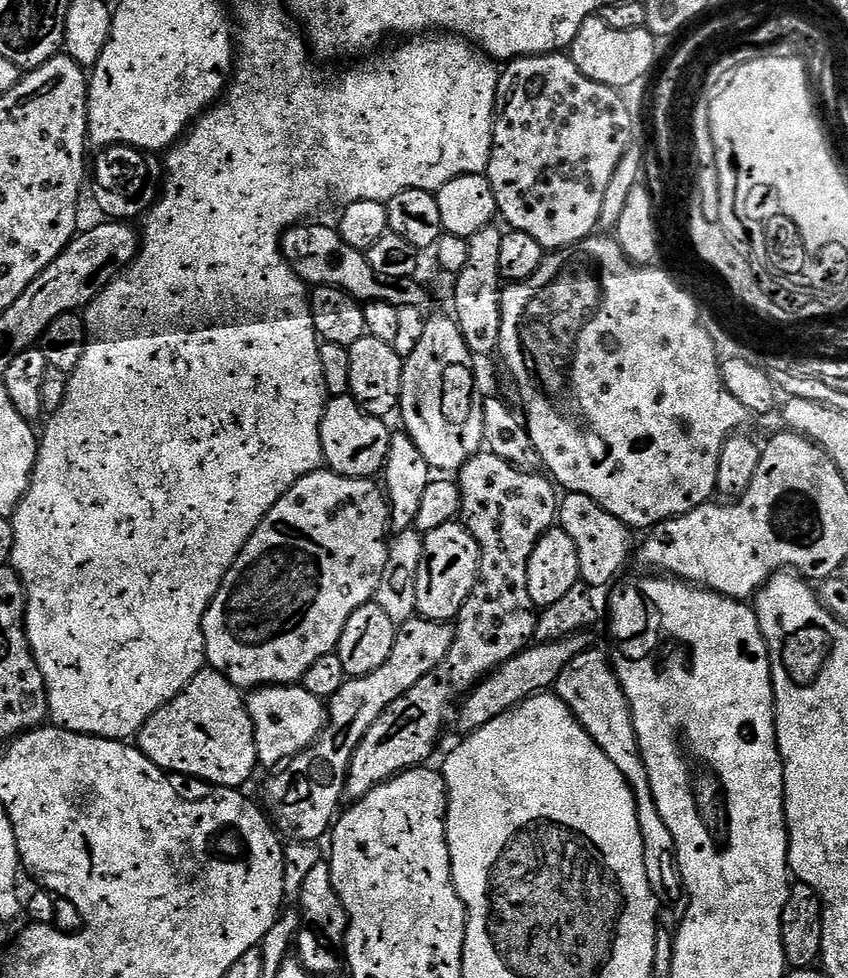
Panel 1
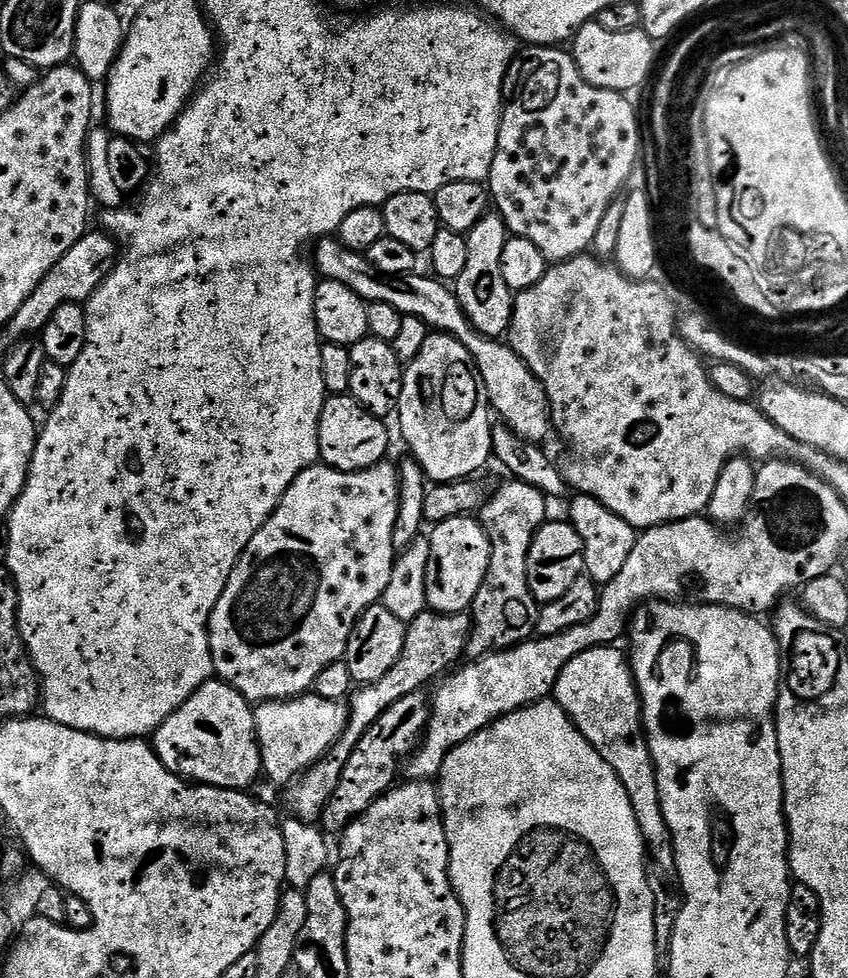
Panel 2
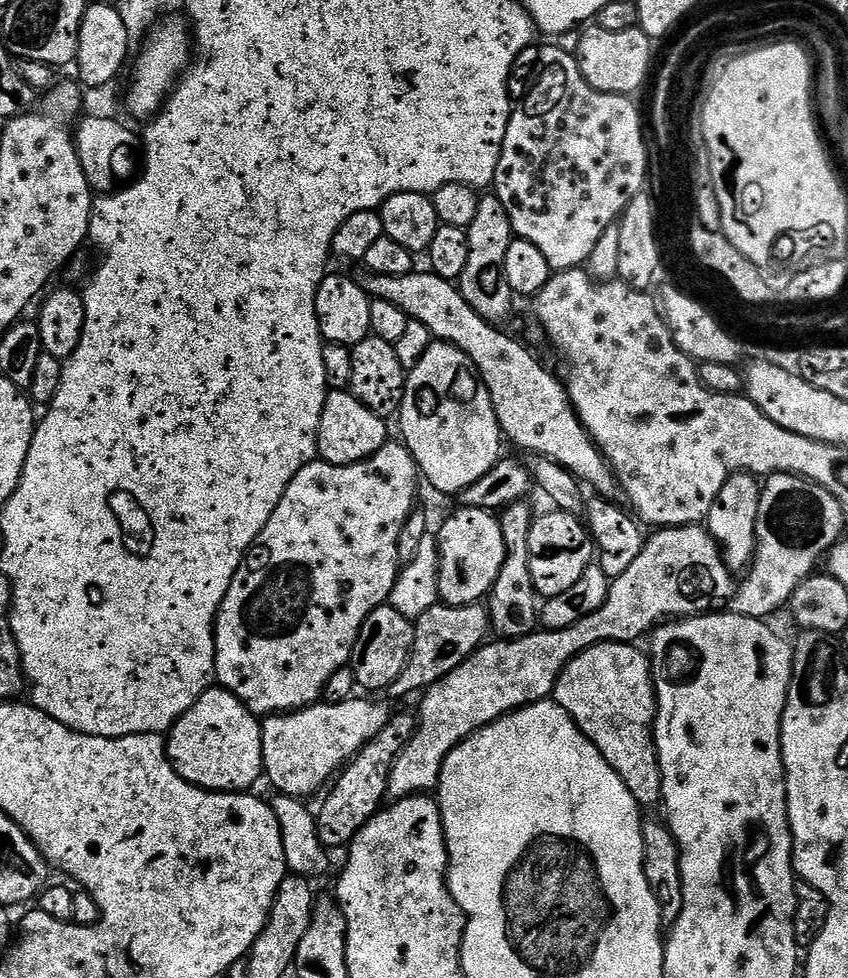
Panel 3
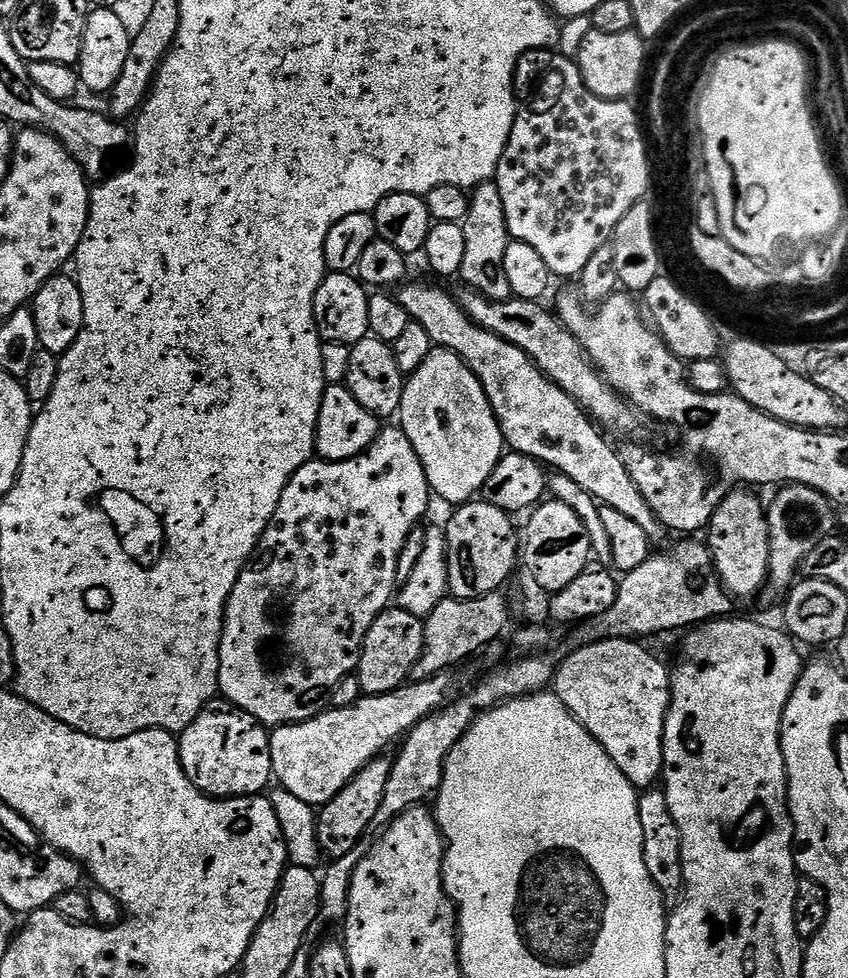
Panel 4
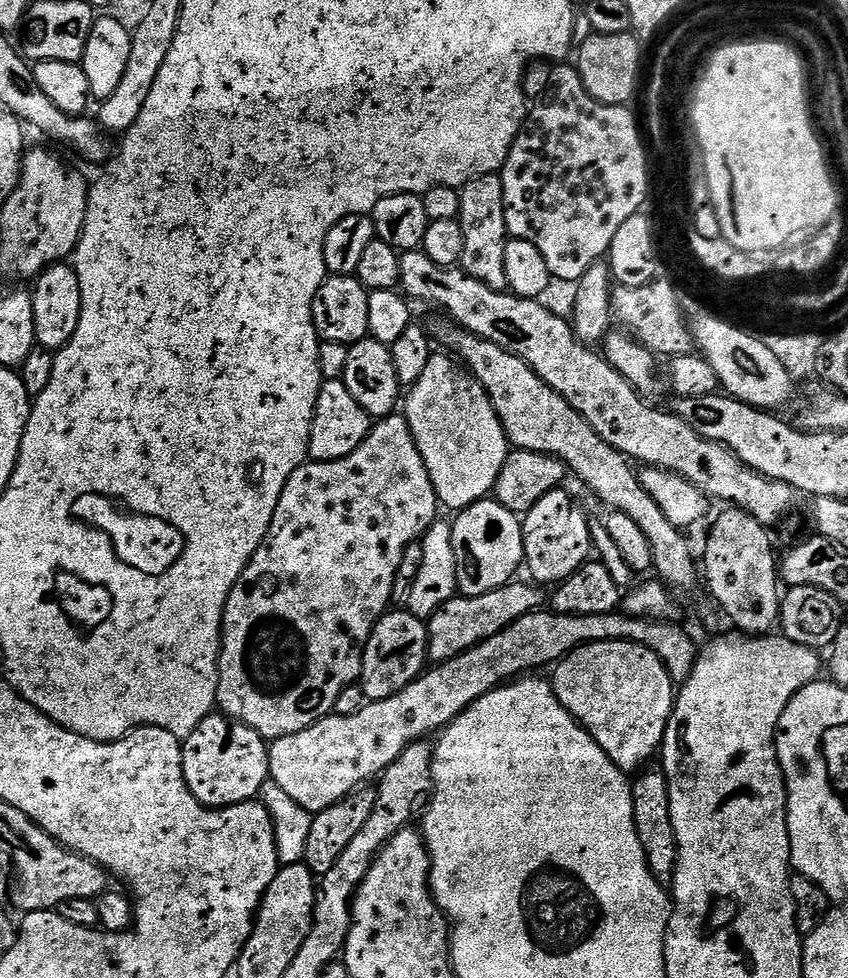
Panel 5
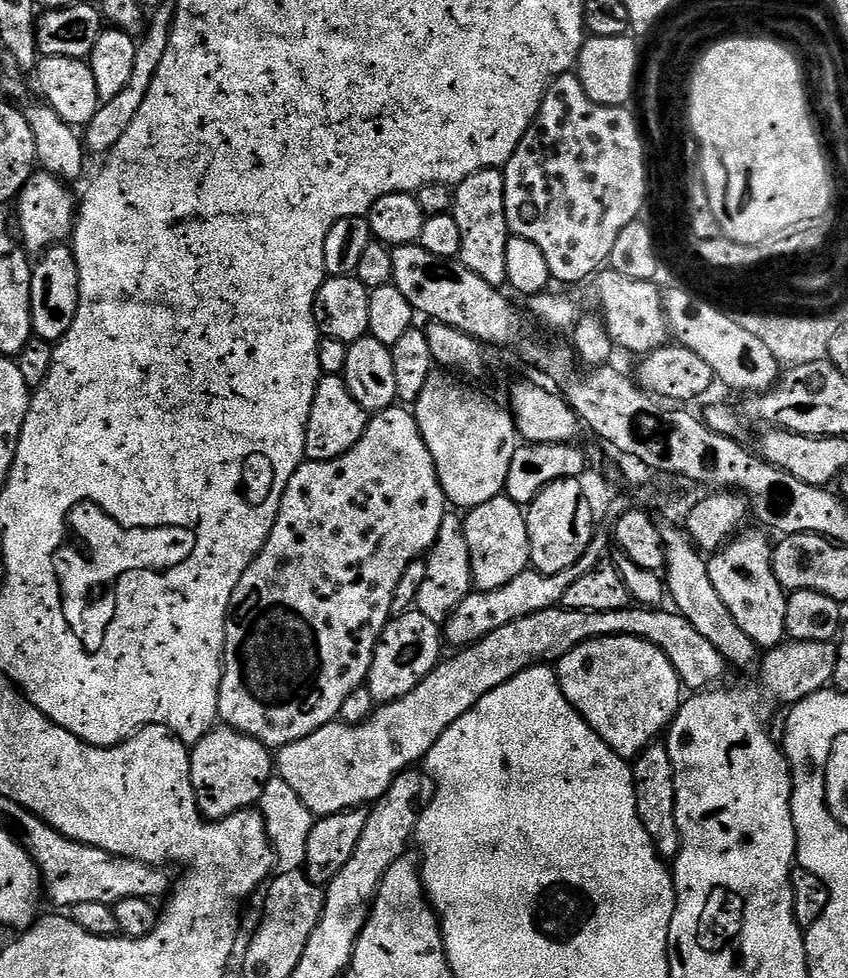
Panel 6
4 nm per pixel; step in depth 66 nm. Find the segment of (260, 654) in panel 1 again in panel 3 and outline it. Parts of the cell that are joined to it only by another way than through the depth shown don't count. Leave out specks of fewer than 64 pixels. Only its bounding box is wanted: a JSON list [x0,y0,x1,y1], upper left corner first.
[216,442,418,718]

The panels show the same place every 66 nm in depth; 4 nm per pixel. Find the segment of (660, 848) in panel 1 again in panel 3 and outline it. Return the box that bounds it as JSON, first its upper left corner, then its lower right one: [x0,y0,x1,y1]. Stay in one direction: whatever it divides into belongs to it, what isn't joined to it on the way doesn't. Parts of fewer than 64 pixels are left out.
[554,643,662,810]

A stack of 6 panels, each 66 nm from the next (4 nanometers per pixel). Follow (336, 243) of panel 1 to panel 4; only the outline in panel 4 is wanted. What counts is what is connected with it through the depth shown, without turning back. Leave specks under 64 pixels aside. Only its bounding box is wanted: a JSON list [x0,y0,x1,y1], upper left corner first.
[399,283,670,542]

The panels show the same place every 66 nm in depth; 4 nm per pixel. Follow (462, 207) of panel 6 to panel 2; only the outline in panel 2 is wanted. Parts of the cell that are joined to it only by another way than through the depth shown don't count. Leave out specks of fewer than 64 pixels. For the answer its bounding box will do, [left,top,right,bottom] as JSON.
[454,210,514,338]

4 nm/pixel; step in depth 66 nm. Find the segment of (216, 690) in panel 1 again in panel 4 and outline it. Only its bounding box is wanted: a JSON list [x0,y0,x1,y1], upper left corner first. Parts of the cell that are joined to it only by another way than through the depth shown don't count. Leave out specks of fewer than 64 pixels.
[179,698,273,798]

